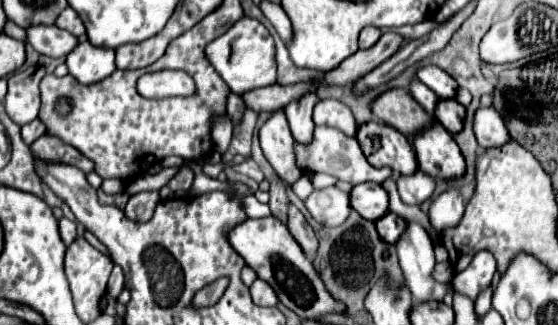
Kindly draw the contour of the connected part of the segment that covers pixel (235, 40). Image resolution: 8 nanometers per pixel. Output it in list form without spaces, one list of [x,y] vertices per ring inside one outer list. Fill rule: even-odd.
[[[244,16],[236,24],[232,24],[222,36],[218,36],[206,46],[206,56],[234,93],[241,95],[256,88],[276,84],[274,40],[264,28],[264,24],[254,18]]]

